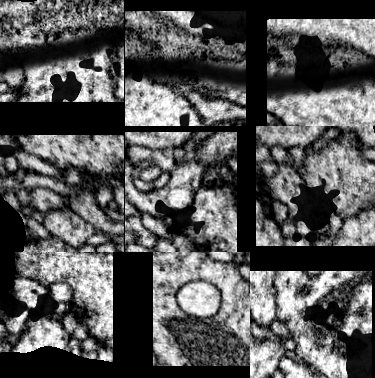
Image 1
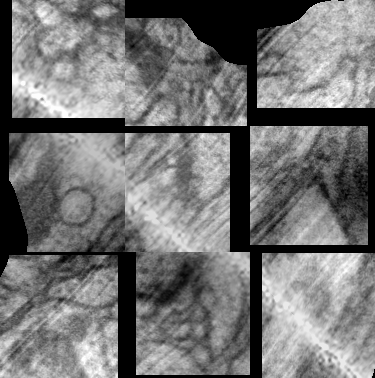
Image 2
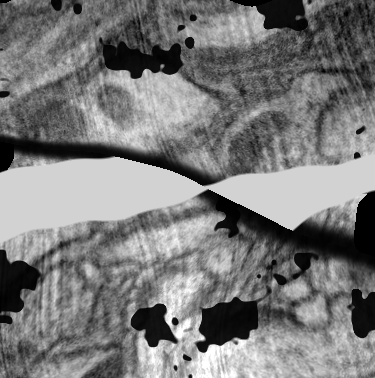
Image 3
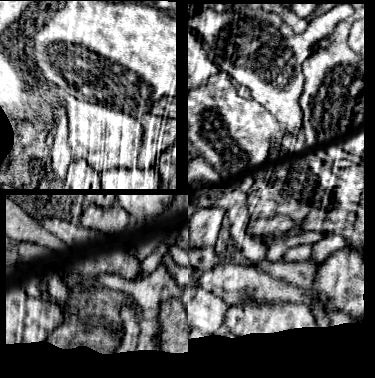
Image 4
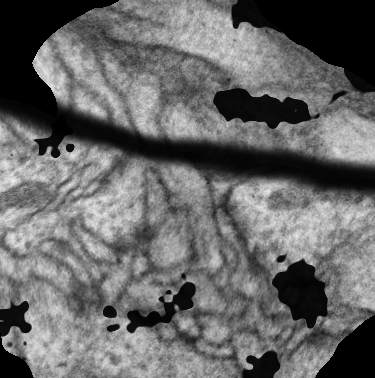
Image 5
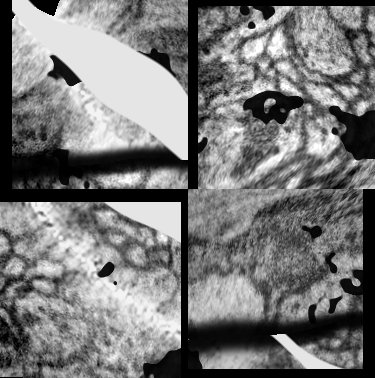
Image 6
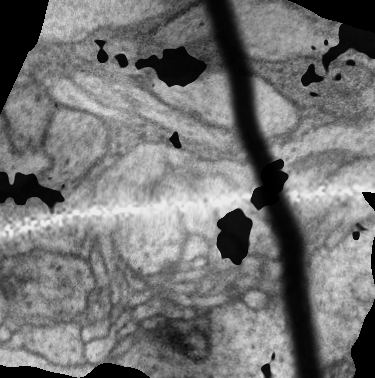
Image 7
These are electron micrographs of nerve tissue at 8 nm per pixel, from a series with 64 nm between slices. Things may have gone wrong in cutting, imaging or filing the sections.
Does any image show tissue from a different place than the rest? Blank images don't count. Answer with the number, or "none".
4

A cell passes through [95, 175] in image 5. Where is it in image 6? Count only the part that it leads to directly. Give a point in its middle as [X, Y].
[285, 69]

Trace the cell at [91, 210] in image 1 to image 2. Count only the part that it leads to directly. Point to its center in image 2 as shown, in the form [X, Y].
[141, 147]

